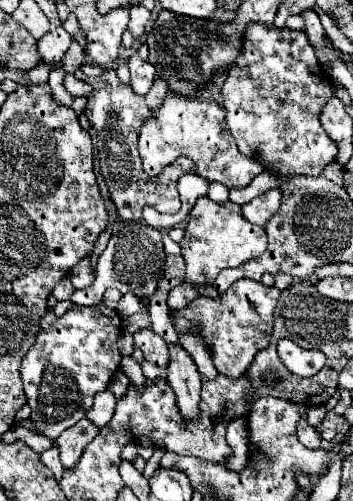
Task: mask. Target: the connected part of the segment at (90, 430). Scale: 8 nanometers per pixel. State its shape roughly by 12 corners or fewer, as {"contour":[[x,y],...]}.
{"contour":[[90,419],[78,421],[56,439],[62,465],[74,467],[100,429]]}

